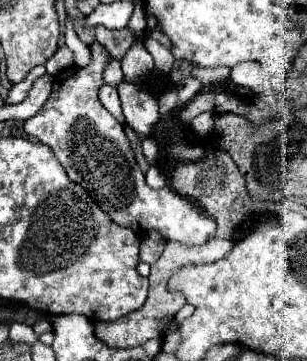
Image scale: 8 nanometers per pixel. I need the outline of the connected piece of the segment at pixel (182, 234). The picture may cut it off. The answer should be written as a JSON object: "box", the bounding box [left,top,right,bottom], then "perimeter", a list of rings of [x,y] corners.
{"box":[25,43,217,245],"perimeter":[[[93,43],[91,55],[93,59],[87,67],[69,67],[59,73],[63,77],[53,81],[53,91],[43,109],[25,121],[25,133],[45,143],[55,153],[67,175],[79,183],[117,225],[131,227],[137,235],[157,229],[169,241],[203,245],[213,237],[217,227],[215,219],[199,211],[191,201],[183,199],[169,187],[151,189],[145,183],[145,175],[139,173],[123,125],[99,101],[107,51],[99,43]]]}

